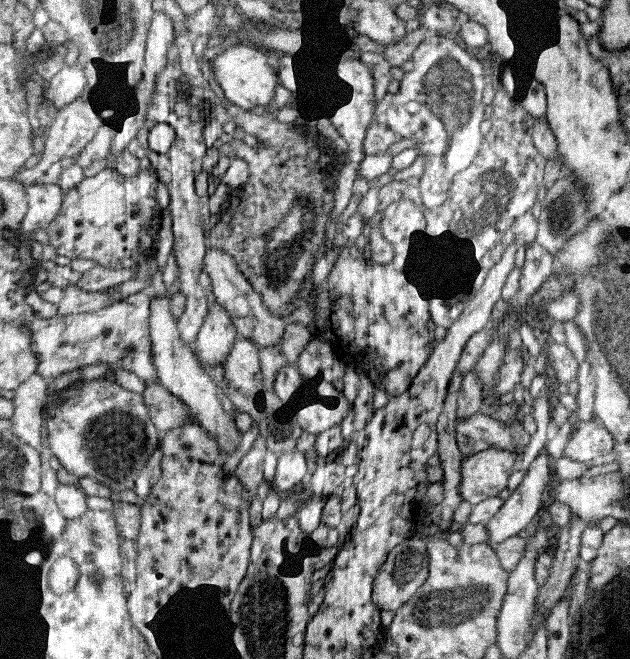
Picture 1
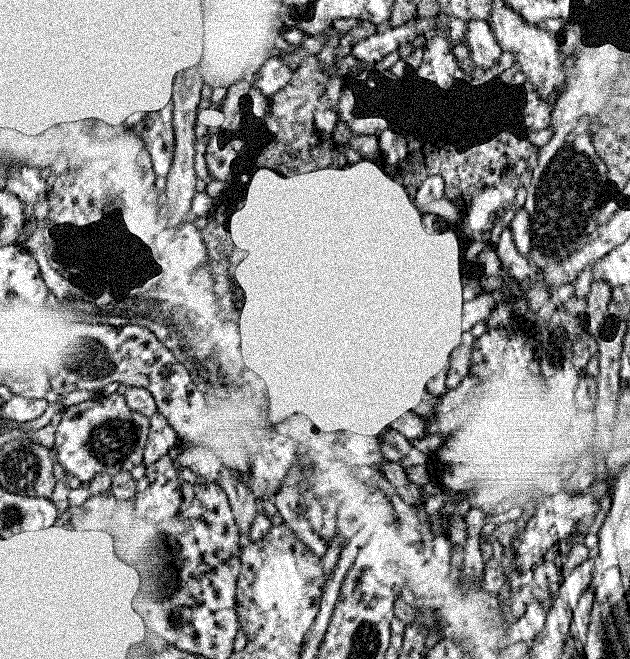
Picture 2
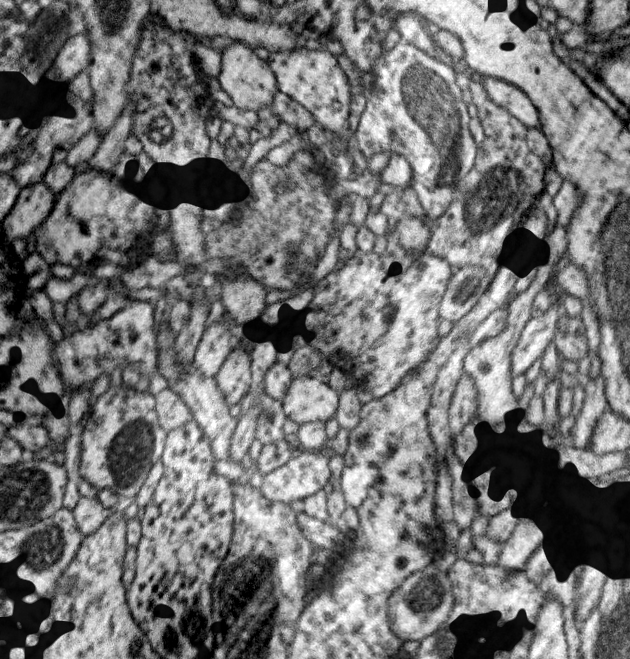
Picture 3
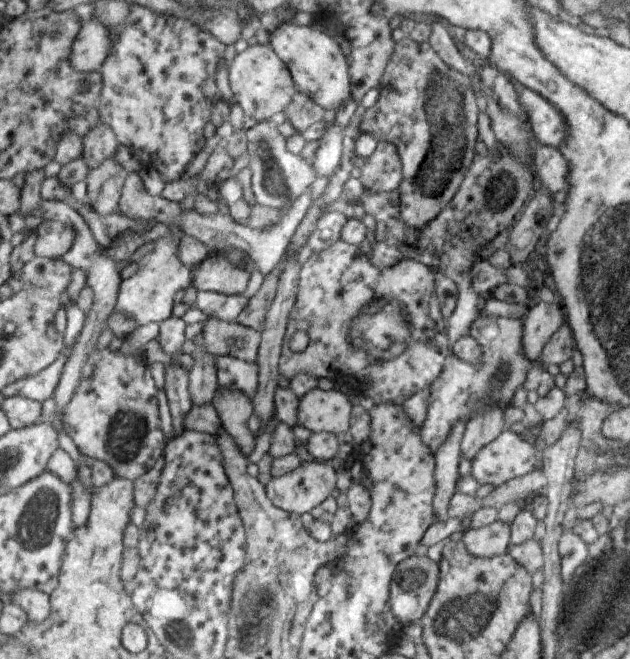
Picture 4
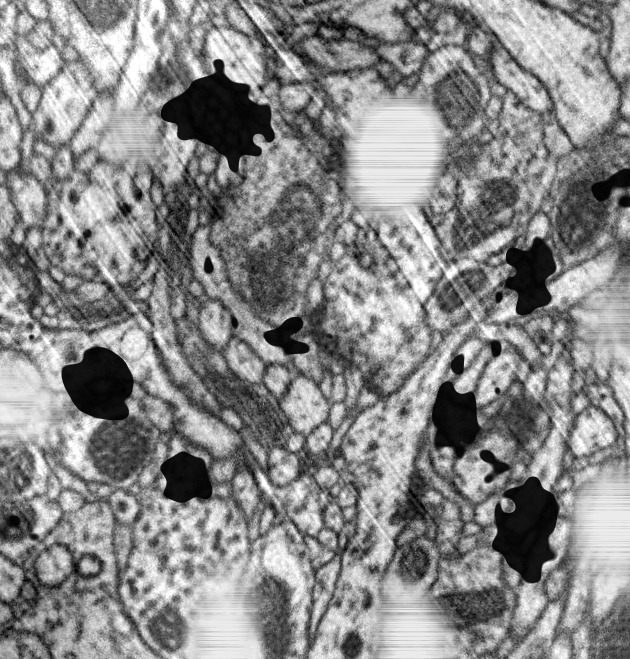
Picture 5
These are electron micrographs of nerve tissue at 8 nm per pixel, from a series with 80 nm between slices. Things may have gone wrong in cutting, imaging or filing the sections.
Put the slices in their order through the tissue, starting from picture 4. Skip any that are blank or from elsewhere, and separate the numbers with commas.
4, 3, 1, 5, 2

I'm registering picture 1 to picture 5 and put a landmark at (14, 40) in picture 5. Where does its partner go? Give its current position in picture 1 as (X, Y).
(27, 68)

